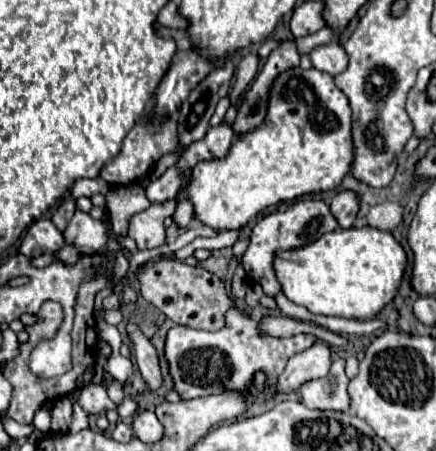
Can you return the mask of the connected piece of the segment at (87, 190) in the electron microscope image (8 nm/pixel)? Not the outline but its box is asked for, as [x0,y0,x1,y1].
[72,176,108,198]

